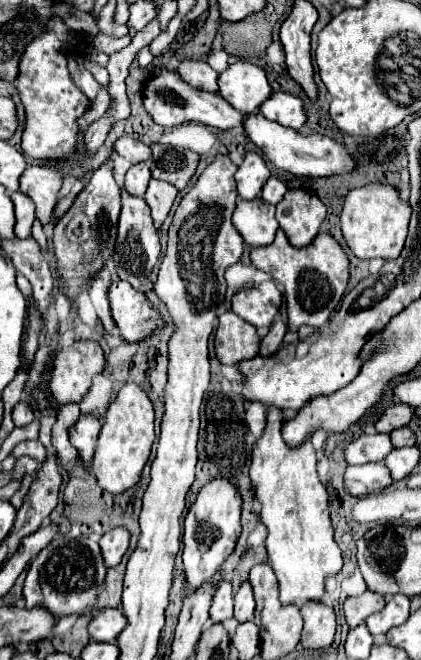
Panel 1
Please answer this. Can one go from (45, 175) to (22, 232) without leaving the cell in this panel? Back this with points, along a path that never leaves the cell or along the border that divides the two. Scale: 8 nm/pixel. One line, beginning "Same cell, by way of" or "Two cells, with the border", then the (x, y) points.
Two cells, with the border (18, 190), (20, 192), (23, 192), (26, 196), (29, 196), (32, 199), (32, 202), (35, 204), (35, 218)

